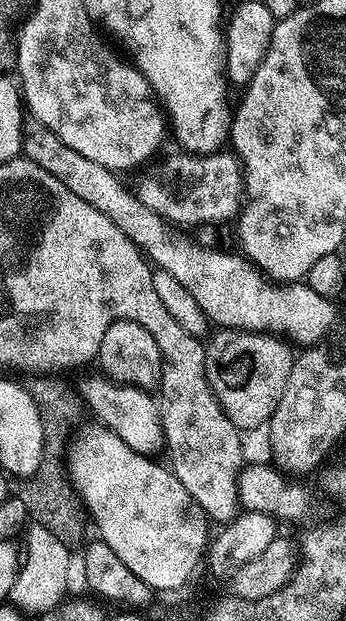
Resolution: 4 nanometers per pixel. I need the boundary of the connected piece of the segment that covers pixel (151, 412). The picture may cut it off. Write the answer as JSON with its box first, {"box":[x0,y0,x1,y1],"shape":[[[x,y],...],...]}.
{"box":[82,375,165,455],"shape":[[[97,375],[82,386],[83,404],[90,410],[99,424],[112,429],[135,453],[156,455],[165,448],[164,428],[160,422],[160,402],[149,390],[135,389],[133,385],[118,385],[111,379]]]}

